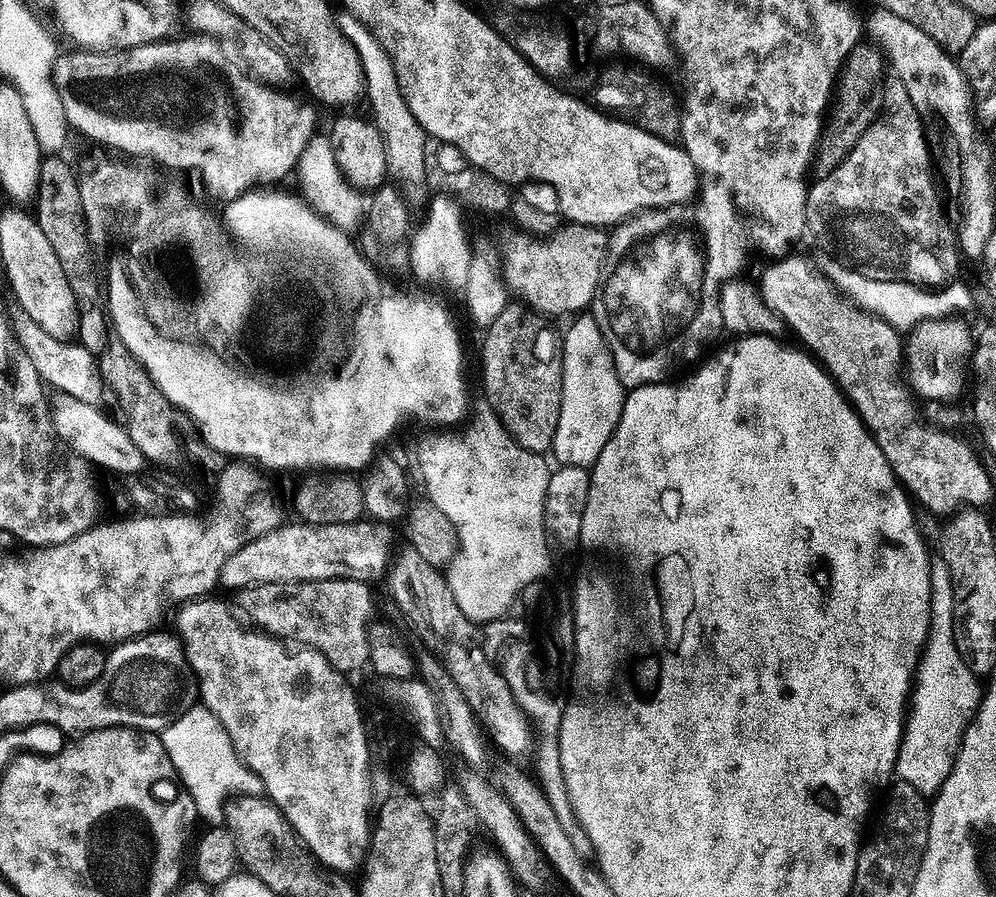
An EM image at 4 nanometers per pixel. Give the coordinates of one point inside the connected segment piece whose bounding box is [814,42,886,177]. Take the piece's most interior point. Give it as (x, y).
(858, 98)

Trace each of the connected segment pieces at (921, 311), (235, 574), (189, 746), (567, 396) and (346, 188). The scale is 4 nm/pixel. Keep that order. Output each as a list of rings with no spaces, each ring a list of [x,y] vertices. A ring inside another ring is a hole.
[[[851,270],[841,271],[840,284],[843,295],[863,312],[869,312],[878,318],[885,320],[890,327],[897,330],[911,330],[923,320],[951,317],[963,304],[971,305],[974,300],[974,292],[970,287],[953,282],[939,290],[929,290],[920,287],[919,284],[907,284],[897,280],[871,280],[860,276]]]
[[[371,521],[354,524],[305,524],[283,522],[220,562],[218,584],[222,589],[251,588],[253,584],[303,584],[318,580],[363,580],[385,575],[390,551]]]
[[[193,706],[185,710],[174,722],[170,722],[159,733],[160,741],[164,743],[165,754],[173,764],[173,770],[182,785],[183,791],[192,795],[192,804],[196,812],[205,820],[205,825],[220,826],[224,822],[224,801],[233,794],[237,796],[264,796],[264,784],[259,776],[244,763],[236,753],[236,747],[228,748],[230,734],[226,730],[220,732],[223,726],[218,718],[206,707]]]
[[[580,314],[568,329],[562,332],[562,343],[558,348],[560,358],[560,413],[552,439],[551,455],[560,459],[561,465],[573,464],[579,468],[588,468],[602,454],[602,446],[612,437],[612,431],[618,426],[618,418],[622,414],[626,389],[621,384],[612,355],[604,335],[600,329],[600,322],[592,314]]]
[[[316,134],[308,141],[308,145],[300,151],[300,156],[296,160],[294,176],[300,179],[298,192],[303,202],[317,216],[347,234],[360,232],[362,221],[365,219],[364,200],[360,197],[363,195],[352,188],[338,170],[327,135]]]

